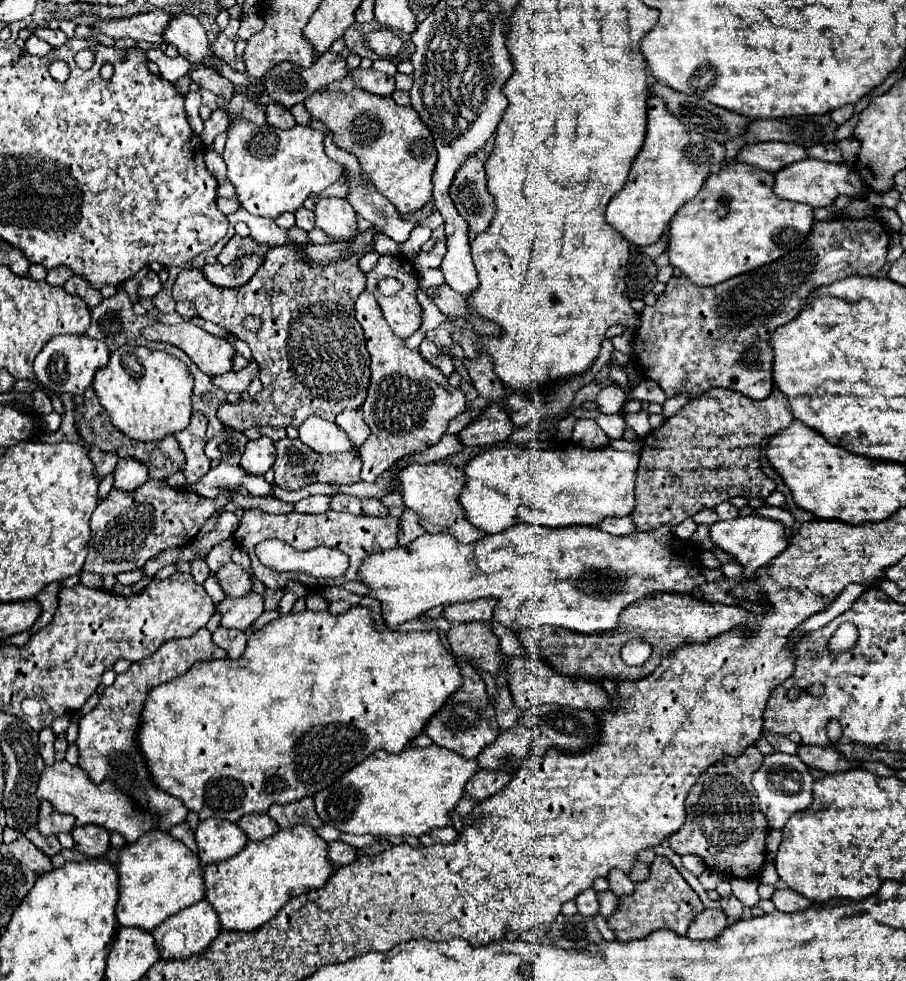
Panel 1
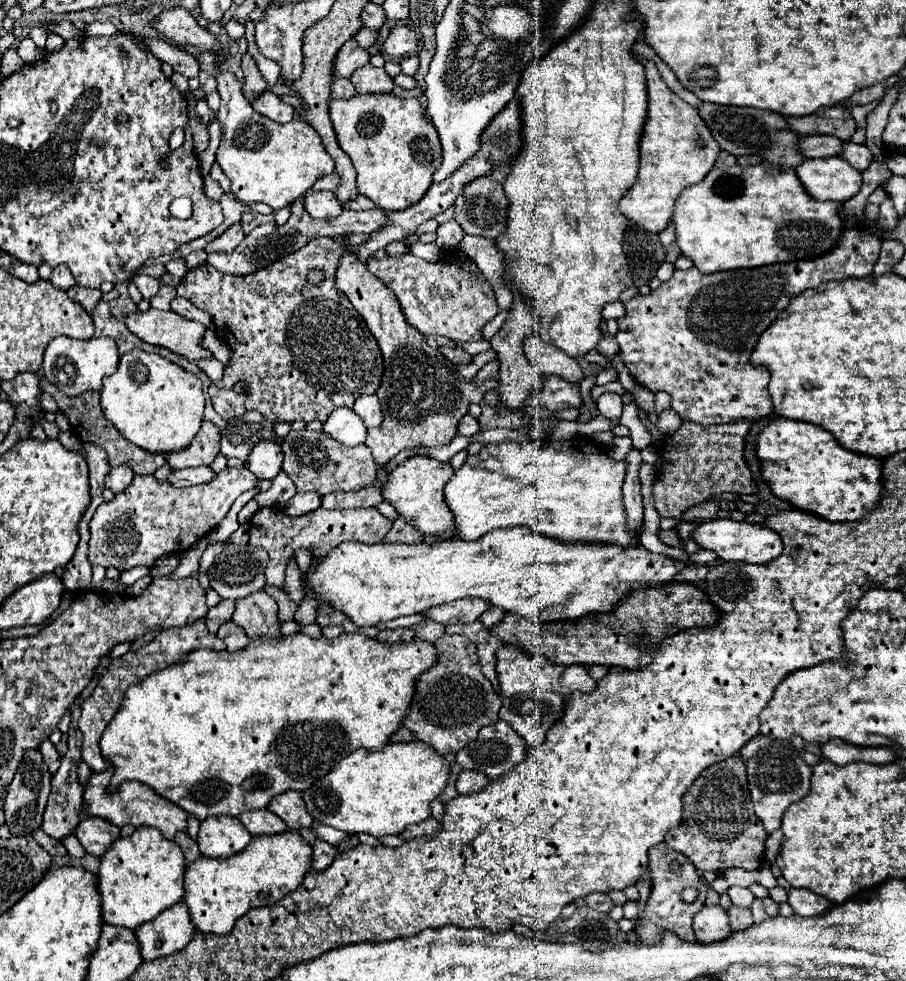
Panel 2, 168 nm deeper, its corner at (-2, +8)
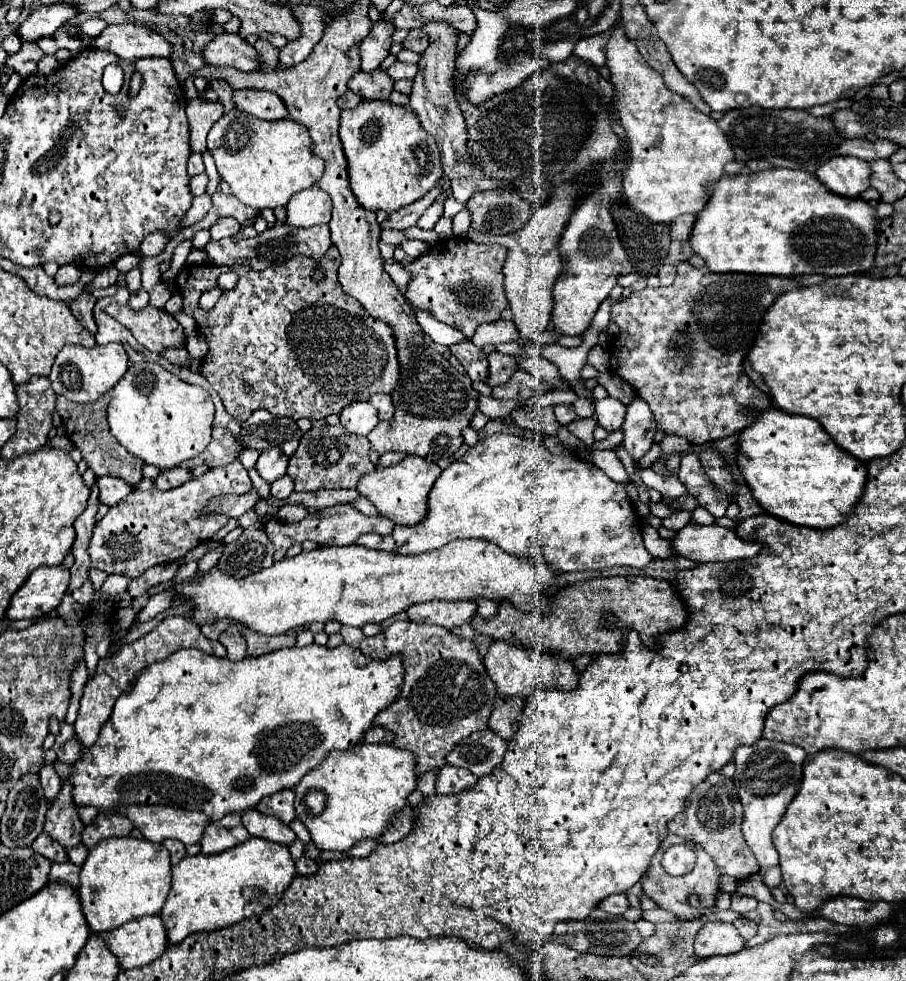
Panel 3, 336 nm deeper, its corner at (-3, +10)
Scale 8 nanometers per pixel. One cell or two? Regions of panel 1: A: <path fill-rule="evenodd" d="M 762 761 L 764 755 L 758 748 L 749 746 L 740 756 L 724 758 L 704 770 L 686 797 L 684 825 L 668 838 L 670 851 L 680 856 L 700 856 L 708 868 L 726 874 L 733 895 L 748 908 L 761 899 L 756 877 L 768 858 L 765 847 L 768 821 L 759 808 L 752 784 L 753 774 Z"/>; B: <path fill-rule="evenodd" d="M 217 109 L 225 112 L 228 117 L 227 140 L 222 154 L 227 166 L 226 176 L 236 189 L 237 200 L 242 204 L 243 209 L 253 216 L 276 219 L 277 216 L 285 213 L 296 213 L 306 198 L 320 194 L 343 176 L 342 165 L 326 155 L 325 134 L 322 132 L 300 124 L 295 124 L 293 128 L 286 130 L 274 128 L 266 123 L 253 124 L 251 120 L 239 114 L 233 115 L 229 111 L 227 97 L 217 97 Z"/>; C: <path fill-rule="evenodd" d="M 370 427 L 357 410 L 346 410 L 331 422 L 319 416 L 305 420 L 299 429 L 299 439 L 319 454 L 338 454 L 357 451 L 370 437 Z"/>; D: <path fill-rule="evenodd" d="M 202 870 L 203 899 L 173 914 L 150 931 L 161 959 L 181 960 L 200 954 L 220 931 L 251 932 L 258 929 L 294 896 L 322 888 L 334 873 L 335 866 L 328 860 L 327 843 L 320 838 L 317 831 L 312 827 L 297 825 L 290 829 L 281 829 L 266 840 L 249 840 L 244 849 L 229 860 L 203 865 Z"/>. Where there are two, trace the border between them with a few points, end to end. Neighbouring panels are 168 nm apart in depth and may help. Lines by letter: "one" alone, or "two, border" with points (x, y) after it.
A: two, border (728, 878), (731, 876), (755, 878)
B: one
C: two, border (336, 421), (335, 423), (357, 446)
D: two, border (203, 899), (217, 914), (218, 926), (221, 930)

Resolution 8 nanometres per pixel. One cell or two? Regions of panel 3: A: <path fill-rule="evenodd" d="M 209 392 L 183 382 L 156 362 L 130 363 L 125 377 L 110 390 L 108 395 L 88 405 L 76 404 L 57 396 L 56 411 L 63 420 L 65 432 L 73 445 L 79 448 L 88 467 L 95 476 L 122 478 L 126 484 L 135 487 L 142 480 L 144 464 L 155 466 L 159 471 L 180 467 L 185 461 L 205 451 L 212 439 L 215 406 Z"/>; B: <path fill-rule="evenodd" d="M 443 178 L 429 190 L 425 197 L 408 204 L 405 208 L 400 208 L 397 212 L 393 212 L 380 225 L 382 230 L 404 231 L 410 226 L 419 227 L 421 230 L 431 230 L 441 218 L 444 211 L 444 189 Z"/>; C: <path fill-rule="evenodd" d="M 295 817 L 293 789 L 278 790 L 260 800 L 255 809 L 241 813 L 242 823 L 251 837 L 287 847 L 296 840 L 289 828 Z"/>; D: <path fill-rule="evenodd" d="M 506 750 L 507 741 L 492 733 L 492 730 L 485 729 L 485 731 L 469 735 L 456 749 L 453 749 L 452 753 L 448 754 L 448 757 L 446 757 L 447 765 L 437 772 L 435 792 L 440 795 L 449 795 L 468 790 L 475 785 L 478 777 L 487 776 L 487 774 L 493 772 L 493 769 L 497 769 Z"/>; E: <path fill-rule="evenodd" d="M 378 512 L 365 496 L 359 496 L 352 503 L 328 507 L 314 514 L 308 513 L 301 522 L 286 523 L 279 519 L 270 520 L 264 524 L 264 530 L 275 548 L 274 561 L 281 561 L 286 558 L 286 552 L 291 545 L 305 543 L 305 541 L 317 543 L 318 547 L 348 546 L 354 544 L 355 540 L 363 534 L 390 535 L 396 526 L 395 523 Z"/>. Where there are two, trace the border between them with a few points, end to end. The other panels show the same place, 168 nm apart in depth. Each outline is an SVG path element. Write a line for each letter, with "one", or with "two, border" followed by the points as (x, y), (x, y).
A: two, border (109, 394), (106, 410), (109, 432), (128, 451), (144, 463)
B: two, border (441, 199), (436, 200), (418, 218), (416, 224)
C: two, border (254, 809), (263, 814), (272, 815), (288, 825)
D: two, border (447, 764), (465, 767), (477, 777)
E: two, border (350, 503), (362, 513), (368, 515), (379, 514)

